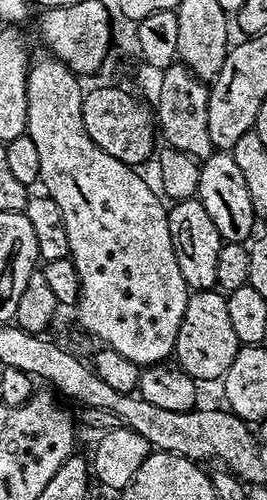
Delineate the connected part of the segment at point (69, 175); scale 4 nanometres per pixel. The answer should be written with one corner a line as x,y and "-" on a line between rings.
43,55
43,60
35,59
30,65
29,72
26,73
26,101
28,110
26,111
26,131
25,135
32,138
33,145
36,146
37,155
40,157
40,172
38,179
45,191
60,206
60,214
64,214
64,226
68,226
68,246
70,254
68,259
74,263
74,269
78,275
78,299
76,309
78,308
78,324
90,336
95,336
105,347
116,350
116,354
124,354
132,363
139,366
149,366
151,364
161,364
169,361
174,354
176,346
176,334
180,330
180,322
184,318
186,304
191,298
191,293
184,282
184,274
180,274
180,266
176,266
176,254
172,250
172,234
168,226
166,217
168,208
164,203
163,197
157,191
150,189
150,184
141,176
141,171
135,170
131,165
120,162
112,158
112,154
104,154
92,138
88,138
88,130
84,130
82,121
82,98
84,88
78,85
79,77
73,72
67,64
61,64
53,56

